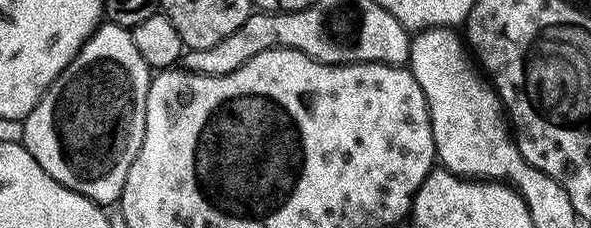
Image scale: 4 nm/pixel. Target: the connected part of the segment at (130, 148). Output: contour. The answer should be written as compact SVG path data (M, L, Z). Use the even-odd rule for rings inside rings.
M104 21L85 40L73 60L44 92L38 104L22 119L21 141L25 149L45 168L57 184L93 200L100 207L118 203L125 188L125 176L137 160L137 152L145 136L145 100L153 77L151 67L145 64L141 52L133 45L130 29Z

